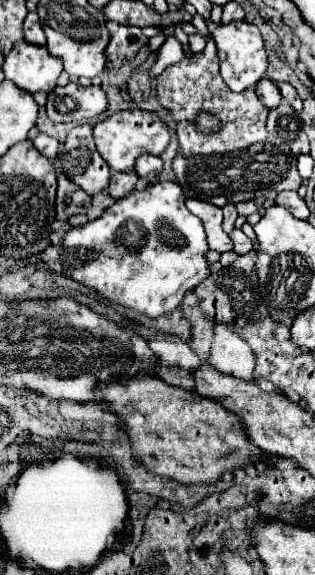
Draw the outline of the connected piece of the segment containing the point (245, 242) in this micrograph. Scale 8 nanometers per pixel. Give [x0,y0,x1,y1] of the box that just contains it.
[230,229,254,255]

